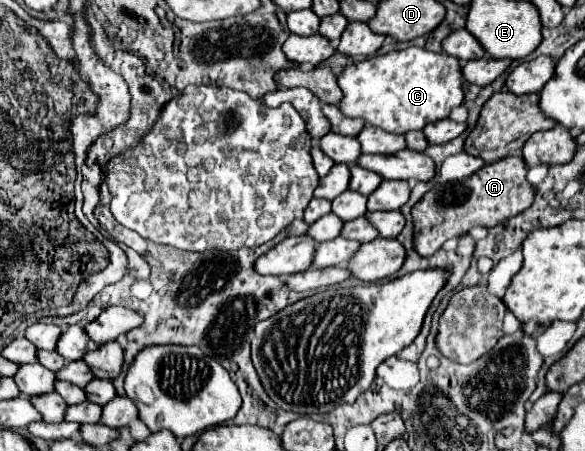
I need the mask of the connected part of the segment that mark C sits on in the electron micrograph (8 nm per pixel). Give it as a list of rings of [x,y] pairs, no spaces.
[[[420,47],[362,59],[344,69],[338,85],[344,91],[338,107],[346,117],[364,119],[368,125],[396,135],[422,129],[430,121],[446,119],[450,111],[464,101],[460,61],[452,55],[432,53]]]

